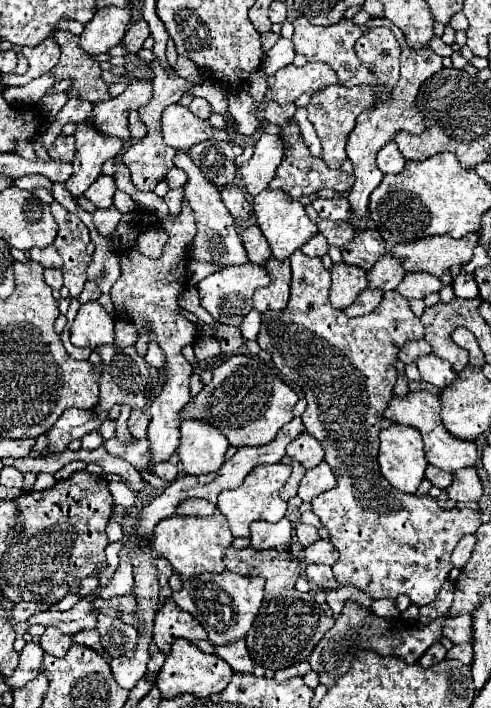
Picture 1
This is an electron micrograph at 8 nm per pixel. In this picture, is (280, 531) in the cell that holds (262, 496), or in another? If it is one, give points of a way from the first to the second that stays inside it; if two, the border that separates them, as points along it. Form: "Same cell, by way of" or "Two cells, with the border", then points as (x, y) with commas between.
Two cells, with the border (250, 538), (250, 525), (252, 525), (253, 522), (265, 521), (275, 523), (279, 522), (281, 518), (285, 517)

